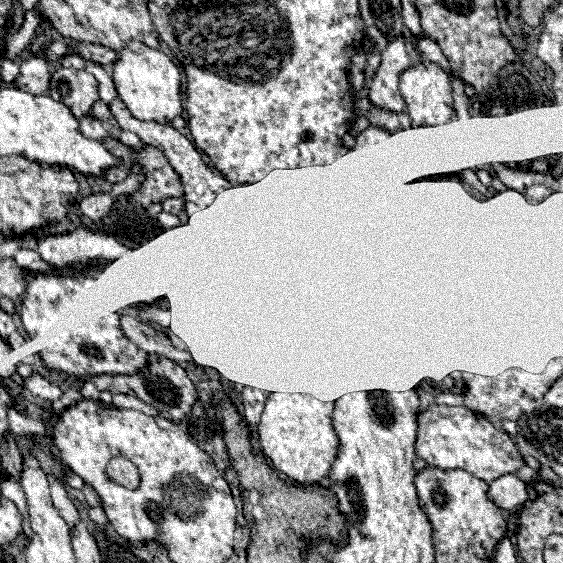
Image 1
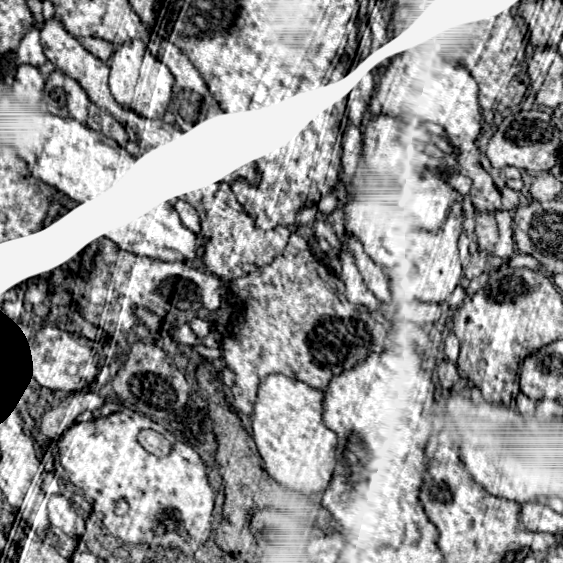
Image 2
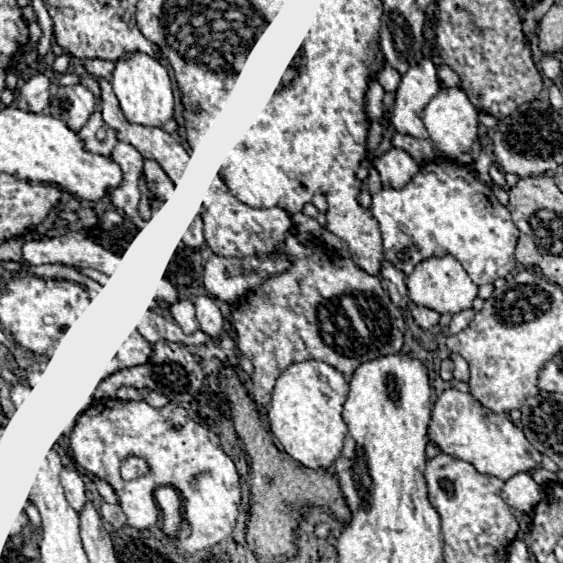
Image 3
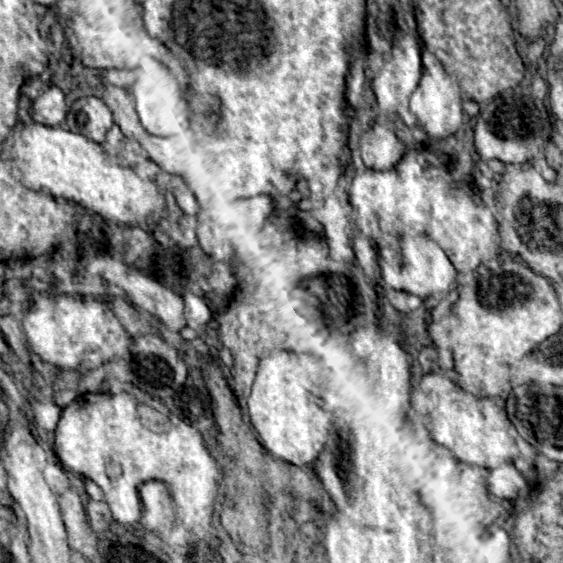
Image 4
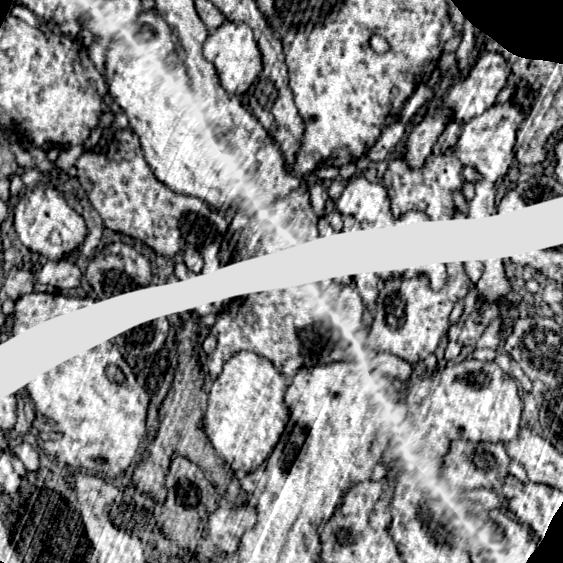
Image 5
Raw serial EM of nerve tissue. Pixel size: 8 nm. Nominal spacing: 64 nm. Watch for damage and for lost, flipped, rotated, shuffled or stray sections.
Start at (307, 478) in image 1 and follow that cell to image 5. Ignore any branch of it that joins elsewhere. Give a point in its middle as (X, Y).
(245, 416)

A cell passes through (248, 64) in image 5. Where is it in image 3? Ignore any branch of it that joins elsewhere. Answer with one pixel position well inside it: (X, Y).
(145, 94)

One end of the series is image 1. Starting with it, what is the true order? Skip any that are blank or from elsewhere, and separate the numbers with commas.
1, 3, 4, 2, 5

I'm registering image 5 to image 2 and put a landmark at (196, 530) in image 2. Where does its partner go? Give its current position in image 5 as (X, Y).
(121, 467)

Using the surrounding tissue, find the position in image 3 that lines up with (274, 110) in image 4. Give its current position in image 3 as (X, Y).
(292, 123)

